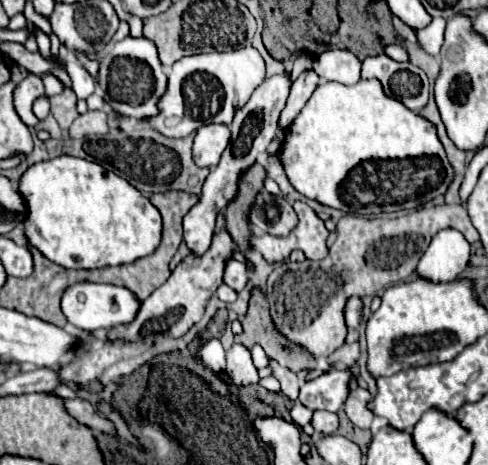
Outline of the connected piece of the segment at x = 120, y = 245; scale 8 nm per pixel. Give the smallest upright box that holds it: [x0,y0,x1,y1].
[18,156,162,268]

